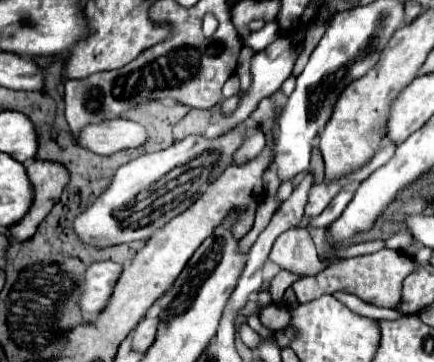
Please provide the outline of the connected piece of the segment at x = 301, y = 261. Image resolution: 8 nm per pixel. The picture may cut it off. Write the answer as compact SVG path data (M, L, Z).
M294 228L280 234L272 246L270 260L280 268L300 276L318 274L326 266L324 262L320 262L316 246L306 228Z

